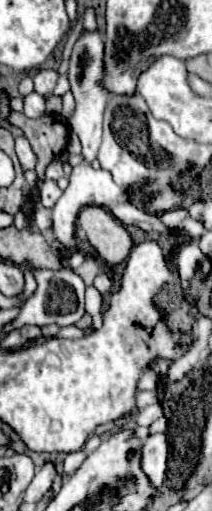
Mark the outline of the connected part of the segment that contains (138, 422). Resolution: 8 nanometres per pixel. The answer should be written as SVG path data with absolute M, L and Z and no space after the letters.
M159 402L150 405L136 416L134 419L135 426L150 426L152 422L163 416L163 409Z

